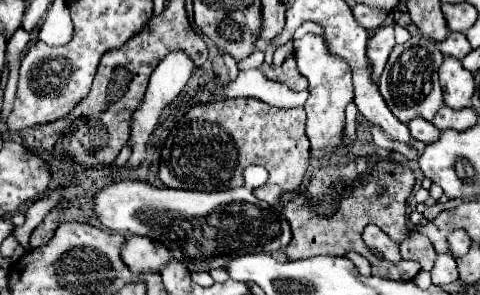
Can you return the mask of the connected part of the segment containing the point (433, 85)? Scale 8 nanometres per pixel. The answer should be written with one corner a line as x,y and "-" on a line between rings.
422,38
408,40
404,44
396,44
392,48
392,54
386,62
378,88
380,88
380,94
386,106
400,122
408,124
412,118
424,118
432,122
436,110
442,106
442,90
438,84
438,68
442,60
444,56
436,48
436,44
422,40

